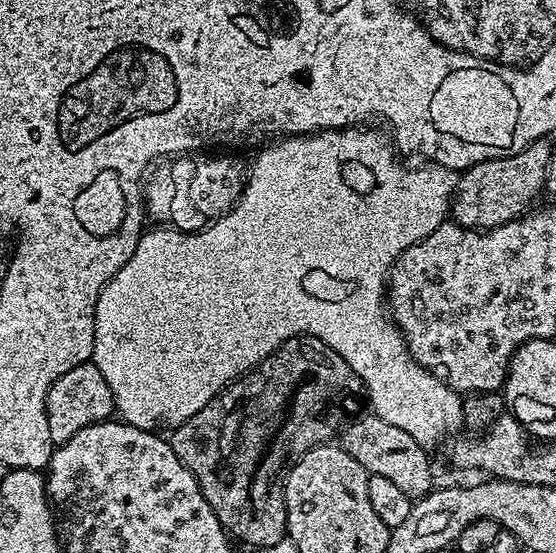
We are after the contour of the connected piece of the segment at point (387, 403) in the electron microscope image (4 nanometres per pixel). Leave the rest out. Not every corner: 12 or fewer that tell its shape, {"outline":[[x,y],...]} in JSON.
{"outline":[[290,135],[226,215],[146,230],[95,305],[124,422],[176,425],[297,335],[426,449],[462,396],[393,263],[455,172]]}

